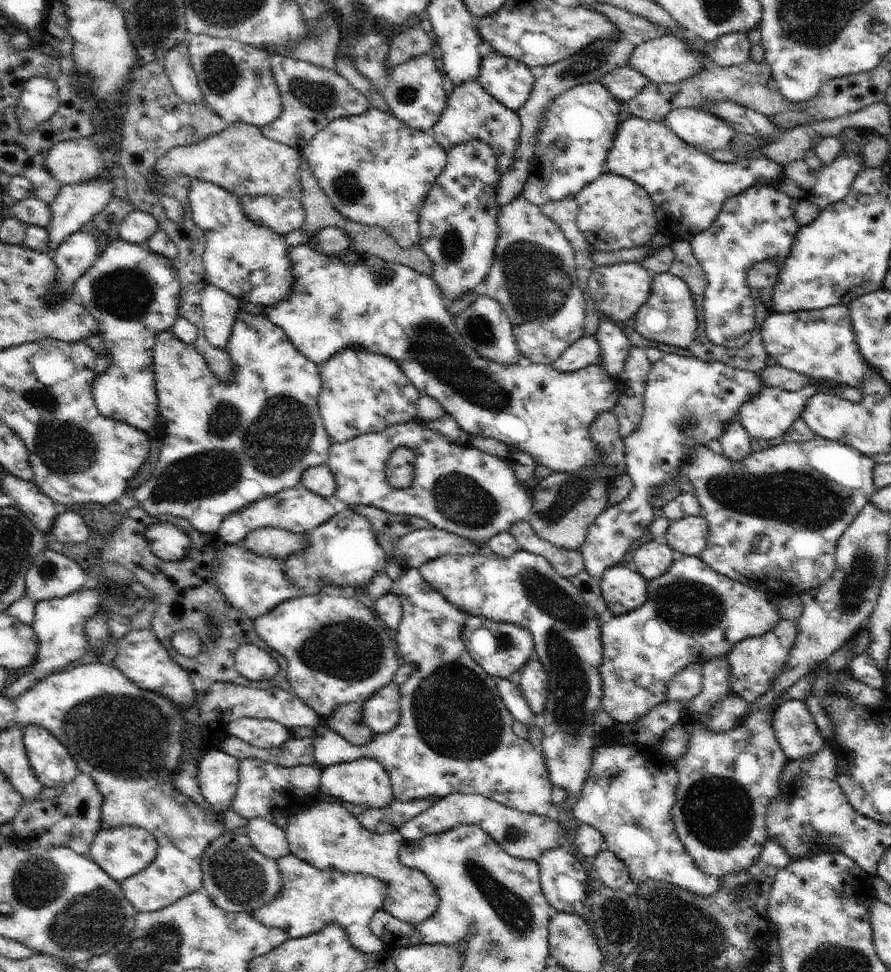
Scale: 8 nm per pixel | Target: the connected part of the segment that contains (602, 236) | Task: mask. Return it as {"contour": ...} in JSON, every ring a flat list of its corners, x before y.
{"contour":[[604,174,575,196,580,212,576,222,592,251,619,251,644,246,658,229,652,197,636,182,617,174]]}

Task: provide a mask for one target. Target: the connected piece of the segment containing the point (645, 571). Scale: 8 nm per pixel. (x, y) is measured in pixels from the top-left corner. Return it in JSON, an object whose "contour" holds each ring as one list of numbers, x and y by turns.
{"contour":[[646,541,633,548,635,569,647,580,662,576,676,561,673,547,655,541]]}

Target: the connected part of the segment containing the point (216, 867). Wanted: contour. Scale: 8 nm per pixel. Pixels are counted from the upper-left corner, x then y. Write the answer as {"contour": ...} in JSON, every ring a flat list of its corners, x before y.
{"contour":[[223,830,222,834,206,846,202,855,202,890,216,903,216,906,229,913,251,913,268,906,274,898,280,898,282,882,276,859,260,854,250,838,241,831]]}

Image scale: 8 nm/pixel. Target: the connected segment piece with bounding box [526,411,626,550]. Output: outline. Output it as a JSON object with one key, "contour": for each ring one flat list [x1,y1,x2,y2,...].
{"contour":[[602,411,592,424,590,436,600,450,600,464,588,466,576,473,552,473,534,490,534,502,526,519,532,530,538,532,542,540,548,540,566,550,579,550,585,541,588,527,604,512,607,505,608,488,611,481,626,473,623,438,619,432,619,422,613,411]]}

